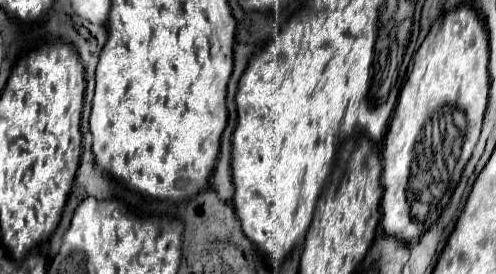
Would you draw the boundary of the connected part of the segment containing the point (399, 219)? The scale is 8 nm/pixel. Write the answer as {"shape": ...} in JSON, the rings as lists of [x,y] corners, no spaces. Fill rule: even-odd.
{"shape":[[[405,185],[405,201],[403,203],[393,203],[393,191],[389,191],[389,187],[383,187],[381,209],[383,209],[381,225],[383,225],[387,235],[399,237],[405,243],[413,243],[427,231],[427,223],[417,225],[411,219],[411,213],[409,213],[411,207],[409,207],[409,201],[407,201],[407,185]]]}

